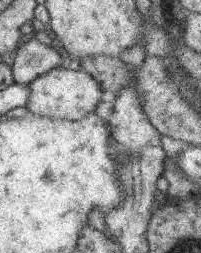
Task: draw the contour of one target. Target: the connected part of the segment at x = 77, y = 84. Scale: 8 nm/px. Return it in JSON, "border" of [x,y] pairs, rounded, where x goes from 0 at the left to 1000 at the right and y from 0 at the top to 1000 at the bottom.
{"border":[[[274,269],[184,300],[174,316],[124,324],[114,340],[134,340],[134,364],[144,364],[124,427],[144,435],[144,451],[184,466],[403,474],[443,451],[468,451],[493,399],[517,395],[493,332],[408,277]]]}

